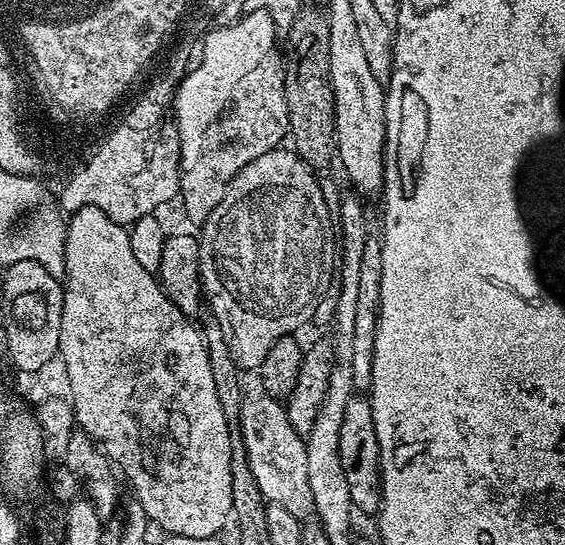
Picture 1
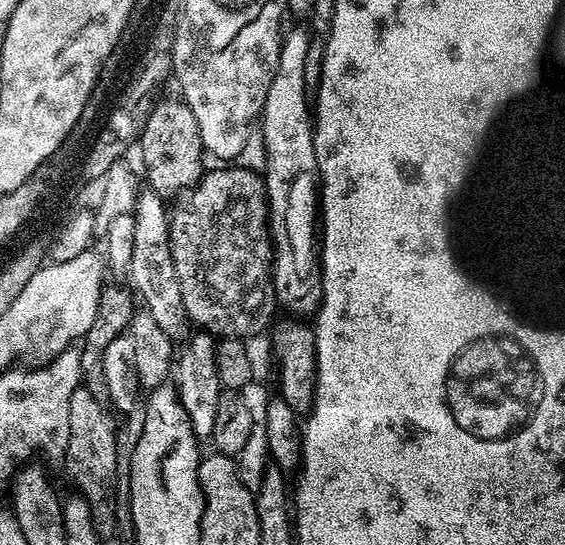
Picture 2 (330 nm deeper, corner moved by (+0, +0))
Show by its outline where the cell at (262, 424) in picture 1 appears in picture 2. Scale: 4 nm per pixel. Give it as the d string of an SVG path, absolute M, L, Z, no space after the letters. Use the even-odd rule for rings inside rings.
M140 190L138 192L135 209L132 212L132 218L134 220L134 254L130 254L130 266L126 271L126 276L127 278L129 277L130 279L132 279L132 282L130 281L130 284L131 287L134 289L135 295L139 297L140 300L141 298L144 299L143 307L147 310L147 312L150 313L150 315L152 315L152 317L154 318L154 322L158 322L158 326L162 326L162 330L168 336L171 336L173 338L179 338L179 336L182 335L183 332L187 330L187 328L190 328L190 321L188 319L188 315L186 314L186 310L182 306L182 292L180 290L180 287L178 286L178 274L174 274L174 258L170 254L170 242L168 241L169 215L170 212L169 209L166 207L165 199L163 197L160 197L159 194L151 190Z

